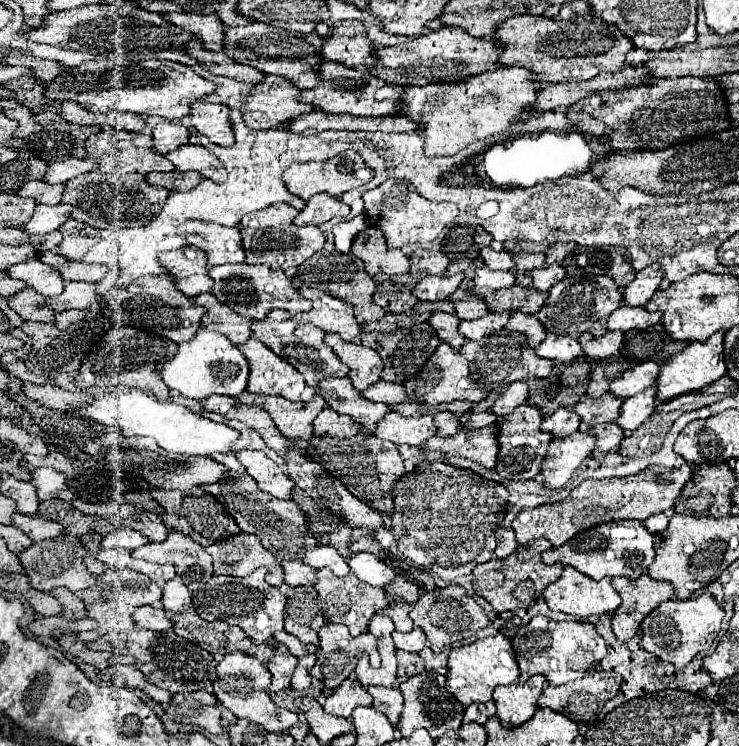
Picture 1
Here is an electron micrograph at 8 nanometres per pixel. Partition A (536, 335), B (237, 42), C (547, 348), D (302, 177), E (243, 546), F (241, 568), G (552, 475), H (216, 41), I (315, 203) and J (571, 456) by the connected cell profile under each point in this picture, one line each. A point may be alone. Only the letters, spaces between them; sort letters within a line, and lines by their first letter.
A
B
C
D
E F
G J
H
I

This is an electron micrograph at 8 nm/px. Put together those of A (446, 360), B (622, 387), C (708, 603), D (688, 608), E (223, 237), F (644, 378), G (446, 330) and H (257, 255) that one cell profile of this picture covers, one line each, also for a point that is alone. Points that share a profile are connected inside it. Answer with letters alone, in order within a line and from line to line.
A
B F
C D
E
G
H

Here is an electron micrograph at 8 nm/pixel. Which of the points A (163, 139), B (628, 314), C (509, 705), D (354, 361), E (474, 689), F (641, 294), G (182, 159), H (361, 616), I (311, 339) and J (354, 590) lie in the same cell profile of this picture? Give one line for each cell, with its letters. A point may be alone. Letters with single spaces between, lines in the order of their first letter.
A
B
C
D
E
F
G
H J
I

